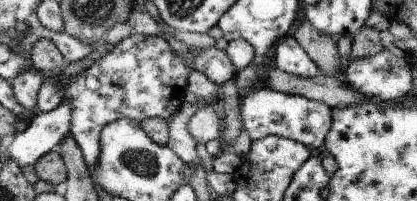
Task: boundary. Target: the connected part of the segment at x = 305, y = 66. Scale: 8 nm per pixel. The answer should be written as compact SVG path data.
M292 35L278 44L275 61L276 67L294 76L314 77L318 74L317 63Z

